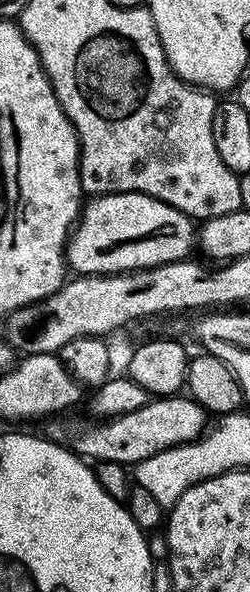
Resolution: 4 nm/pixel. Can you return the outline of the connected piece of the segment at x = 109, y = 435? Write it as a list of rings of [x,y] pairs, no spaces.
[[[159,396],[148,400],[145,408],[137,408],[137,412],[96,421],[96,426],[67,417],[71,416],[52,416],[46,419],[42,423],[42,437],[71,450],[84,460],[95,458],[96,463],[113,461],[126,468],[143,462],[162,450],[195,441],[204,433],[209,422],[207,411],[197,405],[190,396]]]

